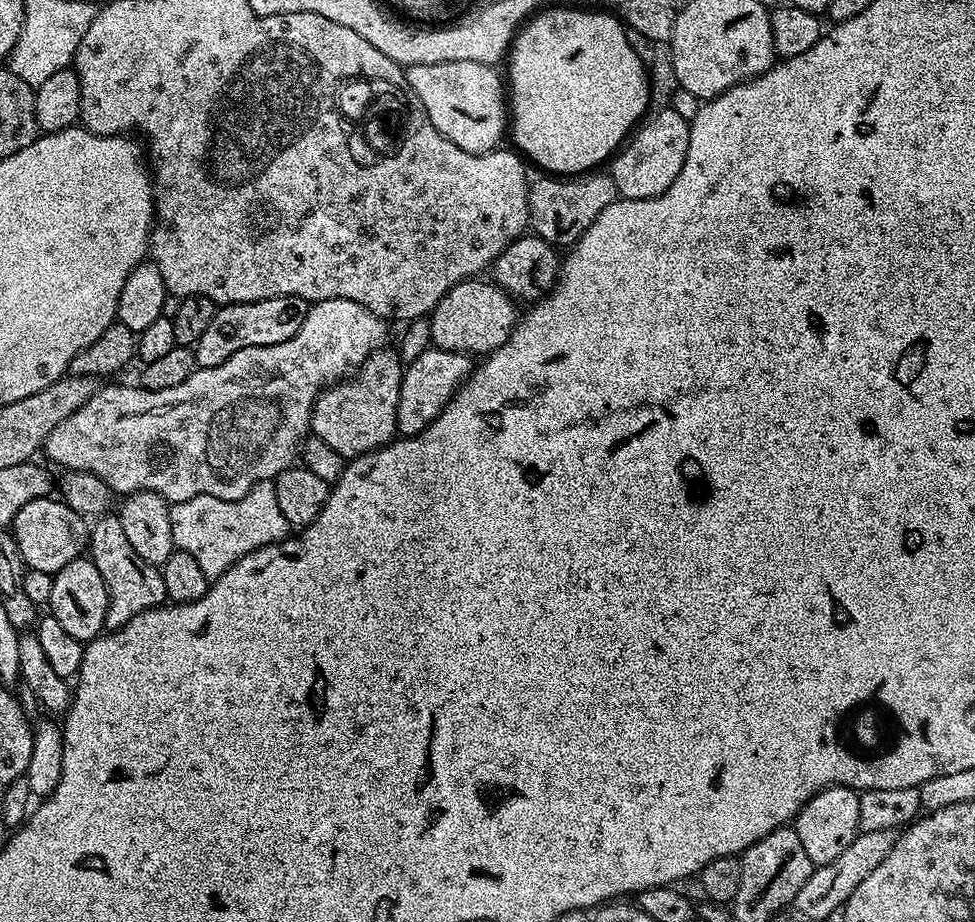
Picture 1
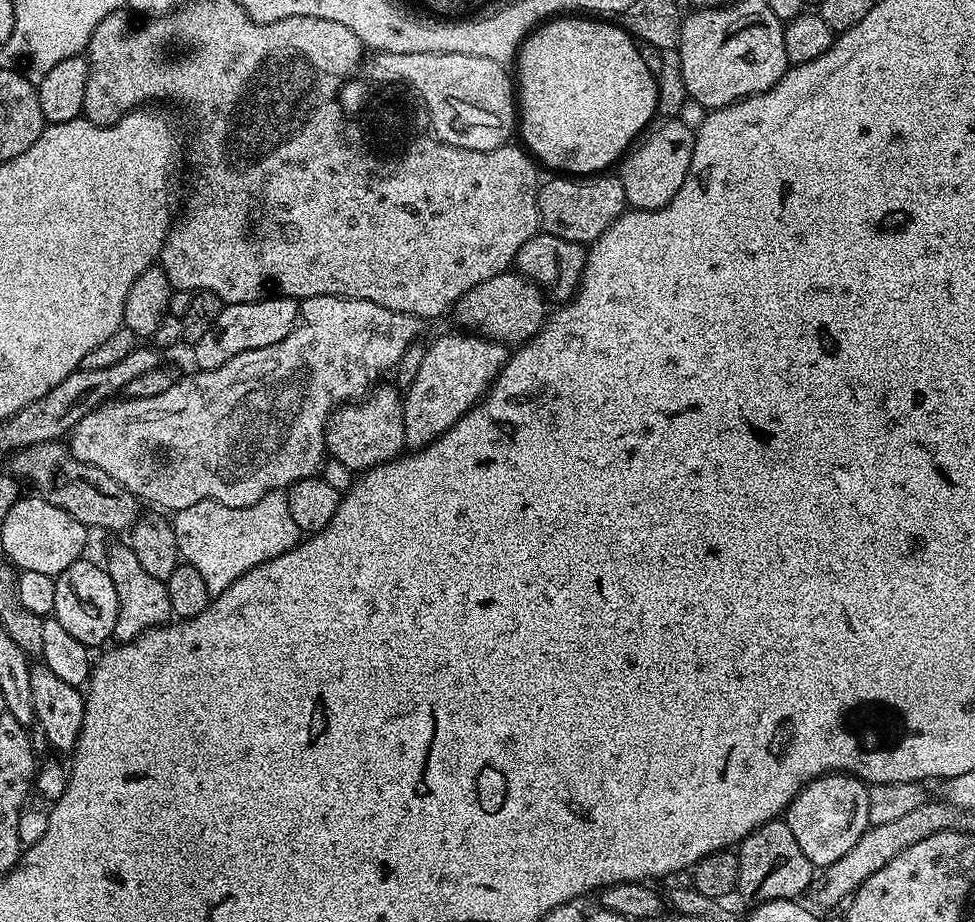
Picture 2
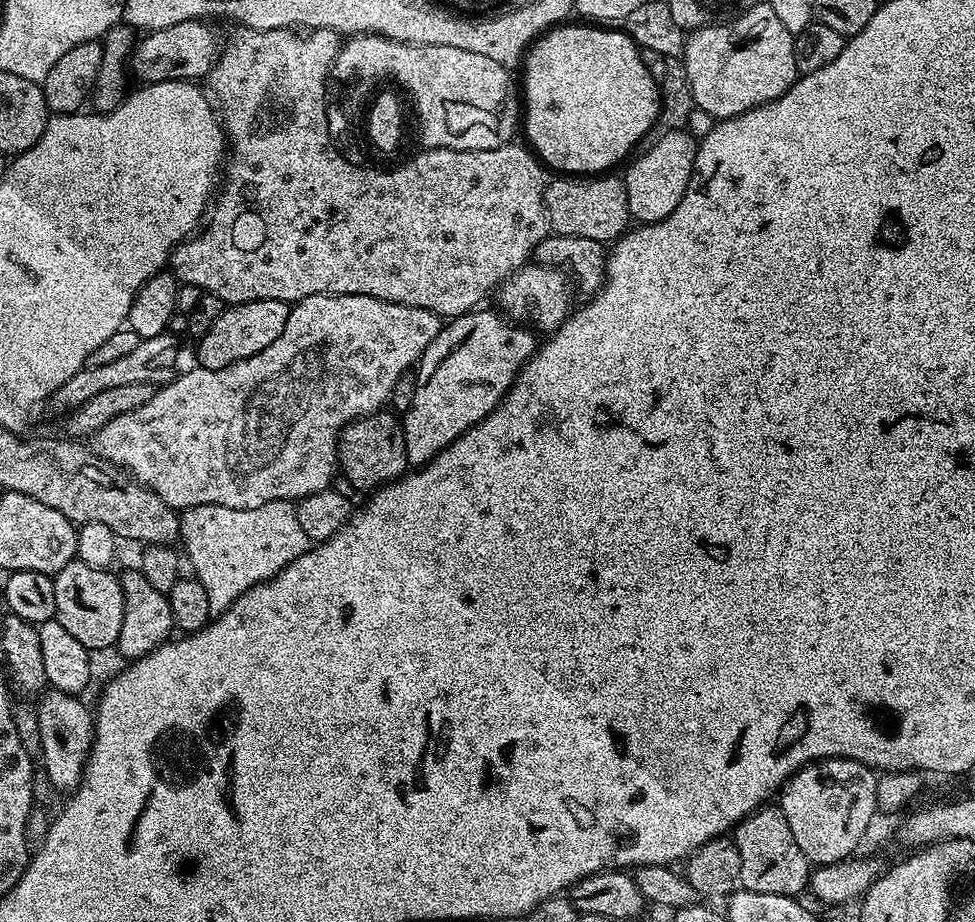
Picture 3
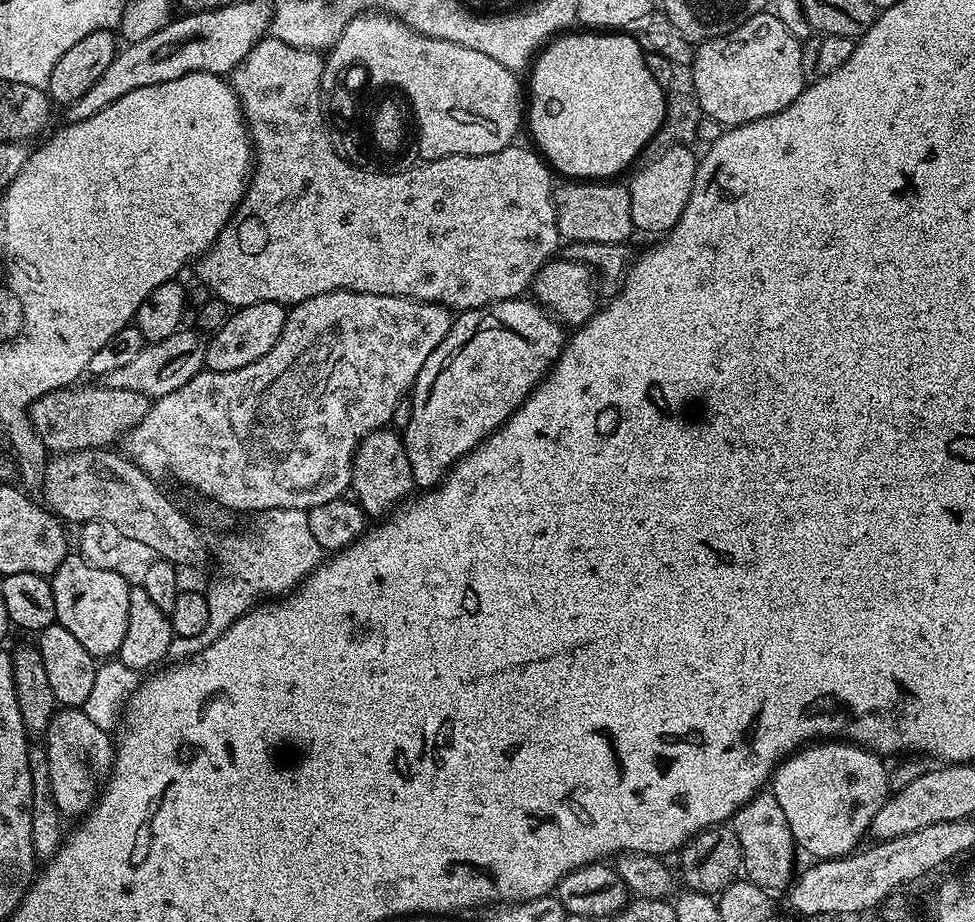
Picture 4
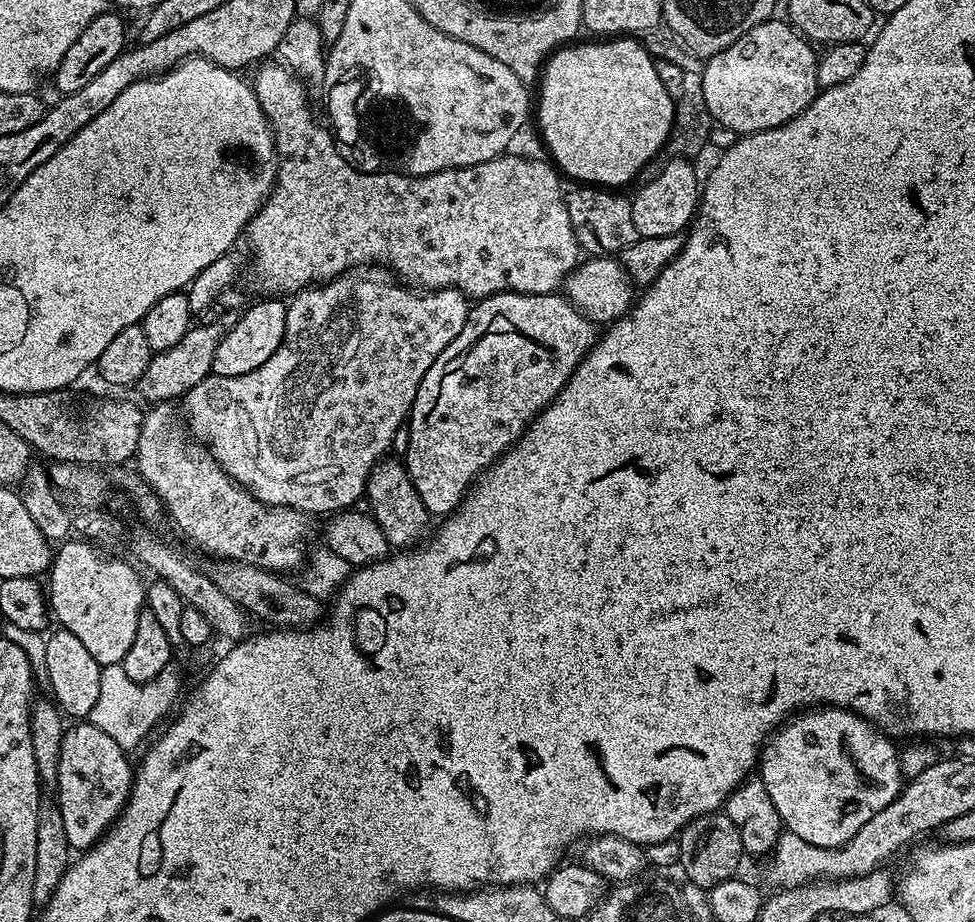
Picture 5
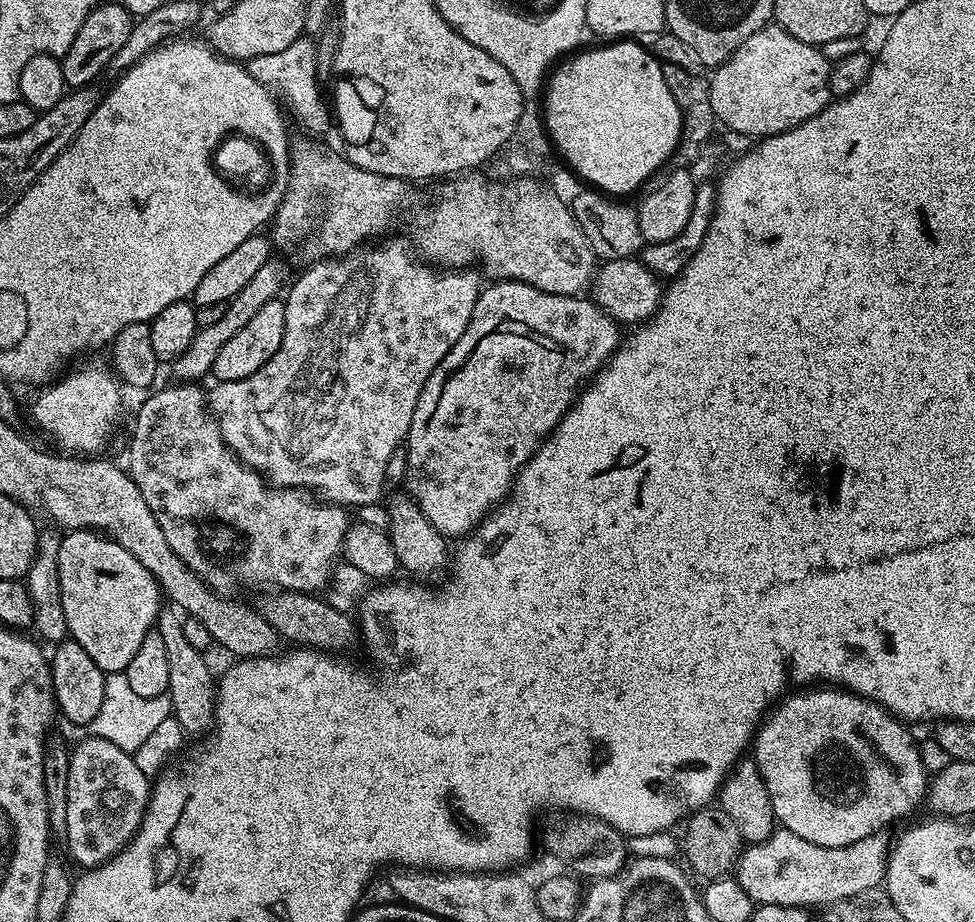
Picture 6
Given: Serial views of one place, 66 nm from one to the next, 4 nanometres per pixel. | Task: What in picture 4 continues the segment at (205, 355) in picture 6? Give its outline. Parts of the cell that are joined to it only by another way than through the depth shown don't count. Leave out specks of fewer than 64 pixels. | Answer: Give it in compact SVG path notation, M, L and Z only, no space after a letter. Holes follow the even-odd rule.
M181 330L170 334L170 338L162 338L162 342L145 343L142 354L138 354L129 365L122 366L122 370L114 370L114 374L107 376L107 387L138 390L138 394L146 394L150 398L174 394L178 386L186 386L190 378L205 371L205 337L199 331L191 331Z

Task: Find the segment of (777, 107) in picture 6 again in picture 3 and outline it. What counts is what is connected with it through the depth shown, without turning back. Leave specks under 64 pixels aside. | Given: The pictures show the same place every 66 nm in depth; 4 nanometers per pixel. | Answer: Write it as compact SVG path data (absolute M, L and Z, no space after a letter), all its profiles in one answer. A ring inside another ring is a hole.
M758 2L729 23L708 24L704 28L689 31L682 59L696 107L706 110L706 114L713 116L717 122L734 120L738 114L759 110L763 104L775 104L798 80L794 62L794 35L786 30L768 2Z

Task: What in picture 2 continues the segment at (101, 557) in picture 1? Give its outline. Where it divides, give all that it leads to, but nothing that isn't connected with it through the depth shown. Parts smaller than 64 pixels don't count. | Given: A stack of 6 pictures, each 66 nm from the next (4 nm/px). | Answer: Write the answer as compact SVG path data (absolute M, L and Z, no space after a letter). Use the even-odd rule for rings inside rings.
M127 543L116 544L109 550L106 567L110 582L114 582L114 590L118 590L118 622L112 634L119 643L129 644L146 630L159 628L173 619L167 583L145 571Z

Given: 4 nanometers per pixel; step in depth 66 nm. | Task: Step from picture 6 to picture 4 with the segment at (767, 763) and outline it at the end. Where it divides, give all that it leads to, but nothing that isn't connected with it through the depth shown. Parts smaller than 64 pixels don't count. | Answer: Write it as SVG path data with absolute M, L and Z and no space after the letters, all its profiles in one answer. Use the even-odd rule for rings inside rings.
M812 742L807 746L801 747L799 750L785 755L784 759L776 766L775 772L770 777L770 790L774 794L774 798L778 798L778 806L782 806L782 811L786 813L786 822L790 822L790 830L792 837L796 839L796 847L801 853L809 852L812 858L819 858L822 860L830 860L841 854L849 851L848 844L856 844L863 838L864 832L869 831L872 819L876 811L883 806L884 801L890 795L889 787L889 769L884 769L884 764L877 753L871 752L870 749L865 748L859 744L851 742Z

